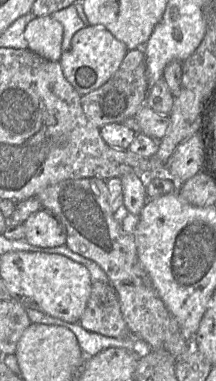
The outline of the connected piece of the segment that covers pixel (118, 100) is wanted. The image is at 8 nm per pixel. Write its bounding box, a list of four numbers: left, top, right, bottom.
[80,48,148,128]

